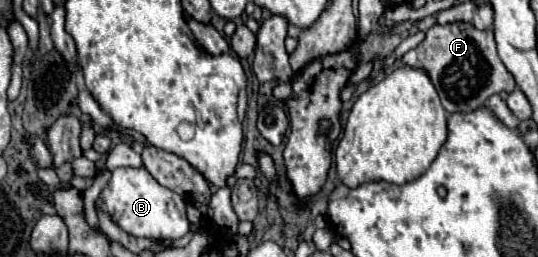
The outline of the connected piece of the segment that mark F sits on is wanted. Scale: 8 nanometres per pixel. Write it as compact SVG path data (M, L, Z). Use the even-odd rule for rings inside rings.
M446 24L432 26L426 32L424 42L408 50L402 56L402 62L410 68L420 68L432 80L442 106L448 114L454 112L474 112L486 106L488 98L500 92L510 94L516 88L512 74L506 70L502 60L496 54L496 42L492 30L476 30L472 24Z

